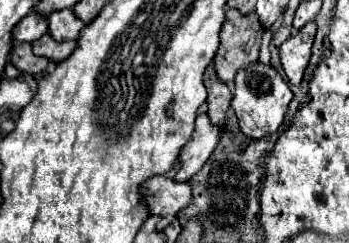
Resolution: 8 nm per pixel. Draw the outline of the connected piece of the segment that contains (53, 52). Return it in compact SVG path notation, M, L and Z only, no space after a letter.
M44 34L40 40L32 42L32 52L36 56L44 56L52 62L62 62L64 58L68 58L72 54L72 50L76 48L76 42L54 42L50 34Z

